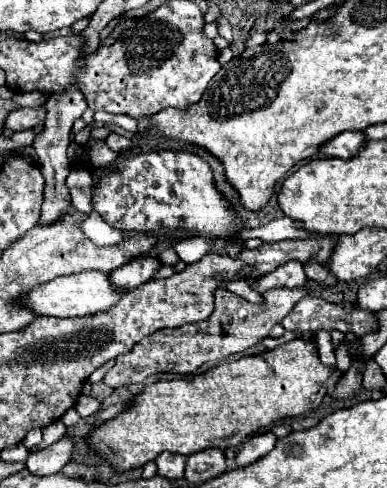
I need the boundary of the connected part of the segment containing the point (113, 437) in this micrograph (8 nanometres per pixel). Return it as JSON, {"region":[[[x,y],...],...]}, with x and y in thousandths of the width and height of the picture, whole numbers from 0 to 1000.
{"region":[[[757,695],[736,707],[695,715],[669,727],[628,727],[612,740],[587,740],[561,752],[545,752],[530,764],[509,764],[473,777],[447,781],[406,781],[375,793],[364,809],[349,814],[344,830],[302,850],[287,863],[271,863],[256,879],[245,879],[230,900],[245,924],[271,932],[307,965],[328,965],[339,957],[364,957],[380,945],[395,945],[411,928],[442,924],[468,932],[499,932],[519,920],[540,916],[612,916],[633,908],[649,891],[695,879],[716,863],[736,855],[788,850],[819,838],[855,793],[881,777],[881,760],[866,748],[835,748],[824,736],[824,715],[814,695]]]}

